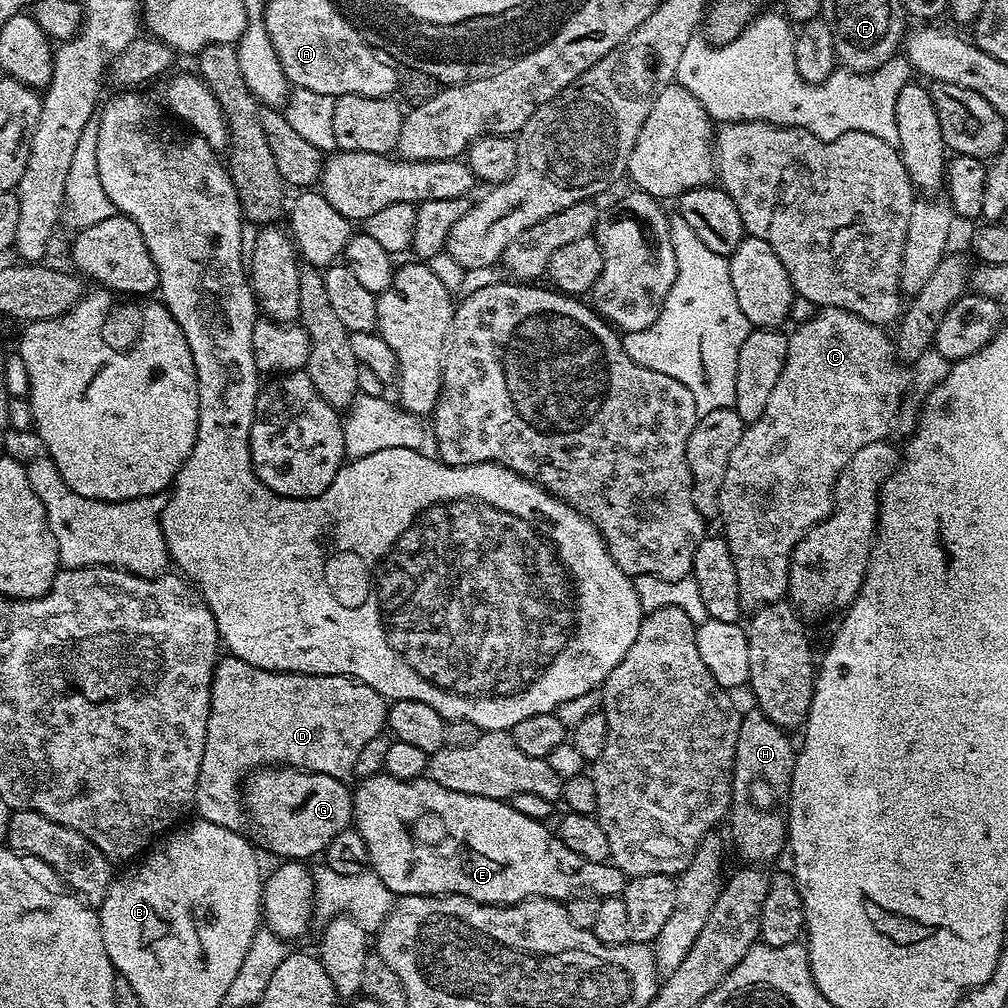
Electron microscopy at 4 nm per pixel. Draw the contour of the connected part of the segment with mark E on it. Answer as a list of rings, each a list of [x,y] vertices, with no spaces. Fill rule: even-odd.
[[[383,770],[376,776],[361,779],[355,785],[352,794],[352,818],[356,831],[362,834],[368,847],[368,862],[371,871],[376,872],[378,878],[382,878],[382,882],[386,882],[386,886],[396,898],[402,896],[465,896],[479,904],[517,904],[523,900],[530,900],[534,896],[540,896],[544,900],[567,902],[587,892],[597,898],[620,896],[626,883],[624,872],[618,870],[615,864],[590,862],[586,858],[574,854],[574,850],[570,850],[570,846],[563,844],[555,831],[548,832],[549,825],[547,823],[520,814],[518,810],[512,808],[509,801],[460,794],[458,790],[446,790],[446,786],[438,786],[438,782],[427,778],[399,780],[394,776],[389,776]]]

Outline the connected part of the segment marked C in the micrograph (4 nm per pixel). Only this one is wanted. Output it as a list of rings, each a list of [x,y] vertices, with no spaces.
[[[820,308],[810,318],[810,322],[795,325],[788,336],[788,353],[786,362],[782,366],[782,375],[778,377],[778,383],[766,402],[766,411],[758,422],[745,427],[742,438],[738,438],[738,446],[730,450],[730,462],[726,462],[726,478],[722,478],[722,490],[720,491],[720,515],[719,523],[724,523],[722,535],[730,546],[730,554],[734,558],[734,570],[738,574],[738,594],[740,606],[744,610],[755,610],[763,604],[775,604],[783,601],[788,595],[788,575],[790,574],[790,562],[792,561],[792,549],[797,542],[804,537],[805,532],[814,524],[821,524],[834,507],[834,489],[836,479],[842,474],[842,470],[870,442],[878,442],[885,439],[893,431],[896,416],[902,408],[905,397],[909,393],[909,369],[901,361],[896,359],[896,349],[890,336],[879,324],[871,324],[863,320],[858,314],[841,308]]]

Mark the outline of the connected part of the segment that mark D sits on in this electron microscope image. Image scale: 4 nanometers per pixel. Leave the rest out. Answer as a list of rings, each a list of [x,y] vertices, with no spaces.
[[[231,654],[217,659],[212,674],[212,701],[208,711],[208,733],[202,754],[202,766],[198,770],[196,783],[196,803],[194,812],[197,817],[206,822],[214,822],[218,826],[226,826],[230,830],[240,832],[246,824],[246,813],[242,807],[242,785],[250,772],[265,766],[287,766],[289,768],[303,768],[305,772],[321,772],[331,776],[347,777],[352,772],[354,762],[370,739],[385,731],[388,722],[389,705],[383,696],[378,695],[370,686],[351,676],[307,676],[301,672],[271,672],[262,670],[258,666],[250,666],[250,662],[242,662],[237,656]]]

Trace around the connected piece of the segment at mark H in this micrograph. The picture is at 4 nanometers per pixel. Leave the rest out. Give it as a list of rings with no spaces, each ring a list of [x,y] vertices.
[[[759,710],[745,711],[740,718],[738,726],[738,746],[734,754],[734,770],[732,771],[732,806],[730,809],[730,821],[732,820],[732,840],[736,843],[736,848],[745,856],[745,861],[751,862],[756,866],[767,865],[767,860],[772,860],[780,851],[785,851],[786,841],[788,839],[788,818],[786,815],[786,801],[790,794],[790,786],[792,785],[792,775],[794,774],[794,762],[796,761],[797,749],[792,748],[792,740],[785,729],[778,727],[774,722],[770,722],[770,718],[766,718],[766,714],[762,714]]]

